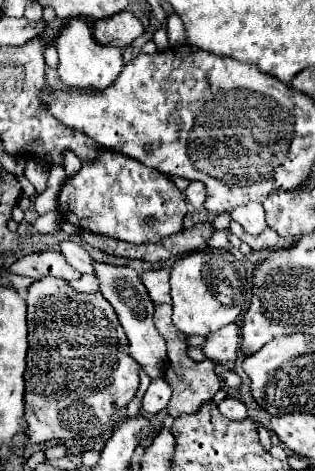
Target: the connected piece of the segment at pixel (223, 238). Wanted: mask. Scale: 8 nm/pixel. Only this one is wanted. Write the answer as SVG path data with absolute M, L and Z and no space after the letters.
M221 229L221 231L215 231L211 241L209 241L207 248L220 249L229 245L229 229Z

